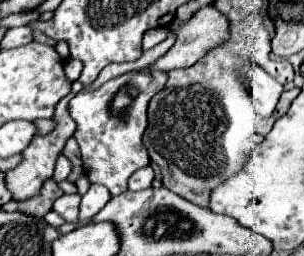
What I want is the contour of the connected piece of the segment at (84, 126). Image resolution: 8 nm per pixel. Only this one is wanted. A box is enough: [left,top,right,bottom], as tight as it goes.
[71,71,167,195]

